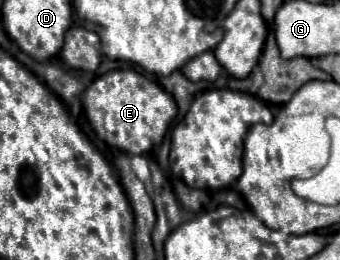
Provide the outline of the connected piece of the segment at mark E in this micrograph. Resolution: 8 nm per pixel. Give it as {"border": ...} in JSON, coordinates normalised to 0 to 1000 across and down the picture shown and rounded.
{"border":[[[321,273],[285,296],[238,365],[238,404],[279,512],[326,565],[379,596],[421,596],[474,558],[485,504],[521,442],[515,381],[462,319],[403,273]]]}

